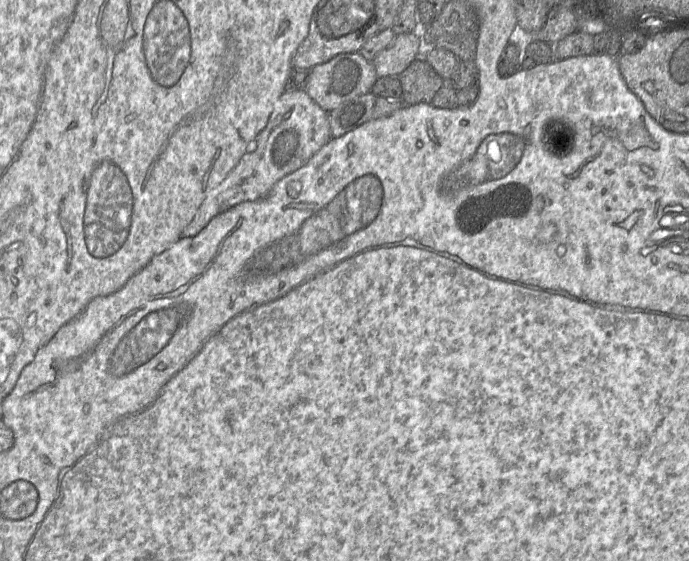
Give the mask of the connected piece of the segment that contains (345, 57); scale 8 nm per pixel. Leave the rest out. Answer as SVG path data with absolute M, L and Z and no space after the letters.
M359 52L344 53L309 70L303 89L322 109L329 112L352 98L371 92L377 79L372 61L366 60Z

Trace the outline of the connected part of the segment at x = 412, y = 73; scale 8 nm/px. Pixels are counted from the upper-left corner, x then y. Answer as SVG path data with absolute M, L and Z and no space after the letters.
M423 58L414 60L397 77L402 87L402 102L406 105L431 103L435 94L447 84Z

